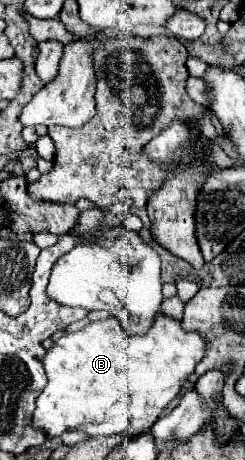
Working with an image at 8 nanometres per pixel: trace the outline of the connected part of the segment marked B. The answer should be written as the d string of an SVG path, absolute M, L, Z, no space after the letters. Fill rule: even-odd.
M157 313L151 329L143 335L135 335L135 337L129 337L125 333L125 329L121 329L121 323L117 321L117 317L109 317L109 319L103 319L103 321L91 321L87 327L83 327L81 331L77 333L69 333L69 335L63 335L61 339L55 341L55 345L45 353L43 357L43 363L45 363L45 373L47 373L47 387L43 389L43 393L37 397L37 409L33 413L33 423L35 427L43 429L49 437L59 437L63 431L71 431L71 429L77 429L77 431L85 431L87 435L115 435L115 433L123 433L123 435L141 435L145 431L149 431L153 427L153 423L159 419L161 411L179 395L181 387L187 383L187 377L195 371L195 365L205 357L205 353L209 351L209 341L205 341L205 337L201 337L201 333L193 333L193 331L185 331L181 329L181 321L173 319L173 317L167 317L163 313Z

